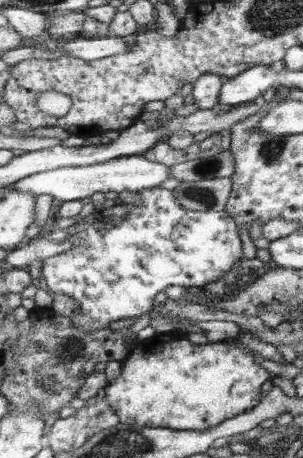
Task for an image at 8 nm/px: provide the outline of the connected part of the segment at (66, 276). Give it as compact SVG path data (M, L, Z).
M152 188L145 189L138 194L138 199L133 204L119 204L114 205L111 208L104 208L104 210L95 210L92 207L88 209L86 214L82 216L76 223L68 227L67 237L78 237L79 244L75 244L70 250L58 254L56 257L46 259L42 265L42 274L45 284L48 286L51 293L59 292L60 294L67 294L71 296L77 304L81 307L81 313L71 318L72 324L76 328L82 330L102 330L107 326L110 326L112 322L116 320L124 320L124 318L137 319L138 316L142 316L144 312L152 310L157 304L154 301L158 292L164 292L168 286L204 286L206 284L216 283L216 280L221 278L224 274L230 272L234 266L238 266L238 261L244 262L242 254L242 238L238 234L239 224L226 213L226 210L221 212L208 211L208 212L196 212L184 209L176 197L174 197L174 190L165 190L164 188Z

